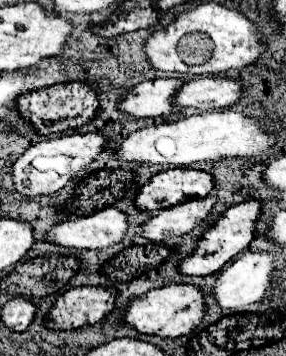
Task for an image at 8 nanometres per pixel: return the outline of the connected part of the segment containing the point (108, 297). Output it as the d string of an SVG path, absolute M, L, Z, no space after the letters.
M74 287L64 291L46 315L48 329L78 329L100 323L116 301L114 289L104 287Z

